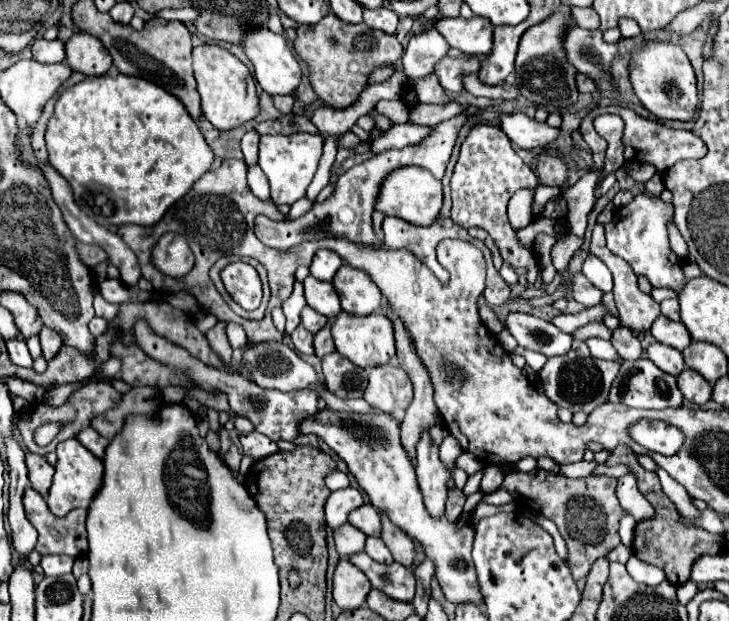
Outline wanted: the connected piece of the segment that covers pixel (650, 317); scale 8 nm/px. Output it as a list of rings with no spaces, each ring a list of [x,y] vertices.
[[[595,224],[595,228],[593,228],[591,254],[601,258],[607,264],[607,268],[611,270],[611,274],[613,274],[613,298],[615,298],[615,306],[617,306],[619,324],[629,328],[629,330],[633,330],[633,332],[647,332],[651,328],[651,324],[655,322],[655,318],[659,316],[659,304],[651,296],[647,296],[647,294],[643,294],[639,290],[637,278],[631,272],[629,264],[625,260],[621,260],[619,256],[615,256],[613,252],[609,252],[609,248],[605,246],[605,234],[603,234],[603,226],[601,224]]]

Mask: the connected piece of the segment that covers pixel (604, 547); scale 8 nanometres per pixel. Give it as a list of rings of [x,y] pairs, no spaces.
[[[539,468],[533,472],[509,472],[503,482],[503,488],[511,490],[513,498],[517,494],[525,502],[533,502],[539,514],[557,524],[559,534],[567,544],[567,564],[575,580],[585,578],[591,564],[597,558],[607,556],[619,544],[619,518],[625,514],[625,510],[619,506],[615,486],[617,480],[609,476],[565,478]]]

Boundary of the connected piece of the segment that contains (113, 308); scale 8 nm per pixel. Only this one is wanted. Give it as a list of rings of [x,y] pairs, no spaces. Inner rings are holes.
[[[99,292],[95,294],[93,307],[95,312],[97,312],[97,316],[103,316],[107,320],[115,320],[117,318],[117,312],[119,312],[119,304],[108,303]]]

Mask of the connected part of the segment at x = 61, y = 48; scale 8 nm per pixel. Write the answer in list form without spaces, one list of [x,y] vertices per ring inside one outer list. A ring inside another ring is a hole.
[[[37,38],[37,40],[31,44],[31,54],[33,54],[33,60],[43,62],[43,64],[63,62],[63,60],[65,60],[65,44],[63,44],[61,40]]]

